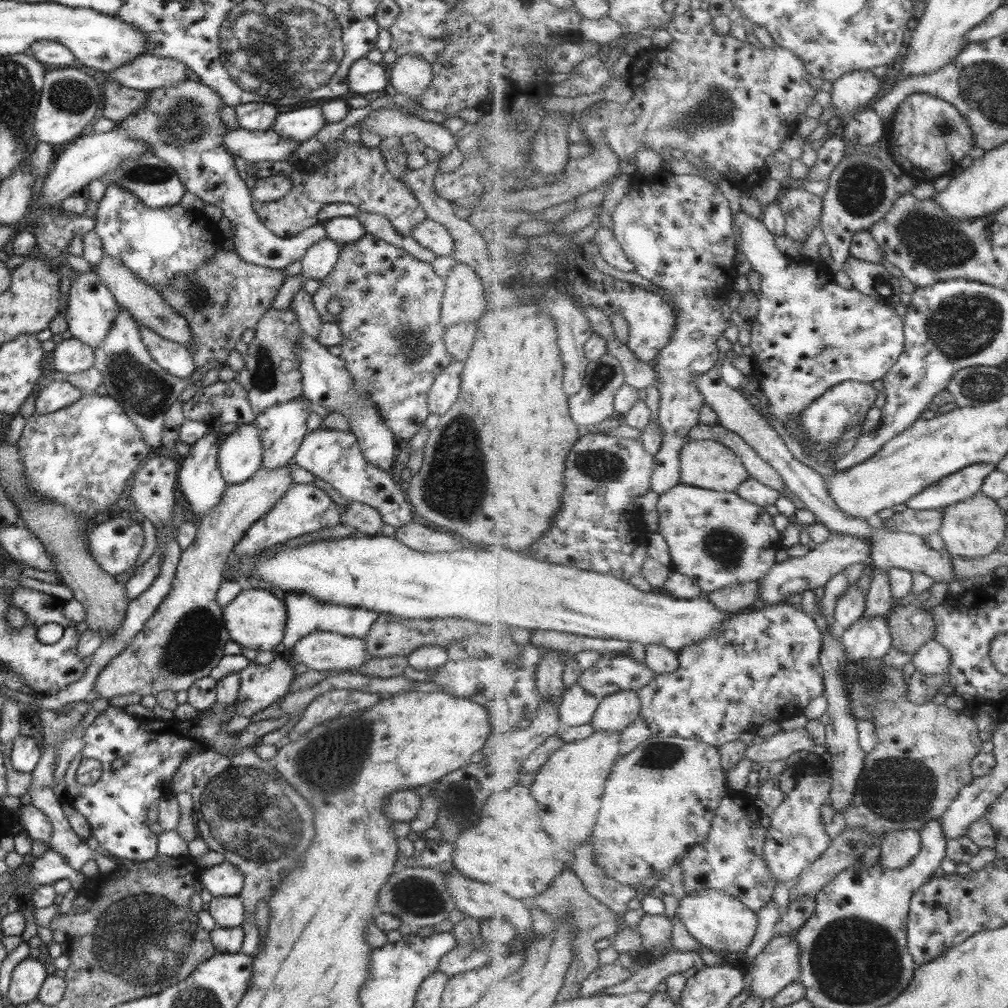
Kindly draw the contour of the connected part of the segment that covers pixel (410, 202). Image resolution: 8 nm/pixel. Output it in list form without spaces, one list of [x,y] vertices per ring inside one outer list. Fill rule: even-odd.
[[[340,134],[337,138],[329,141],[329,144],[325,145],[321,152],[313,153],[313,156],[309,155],[307,157],[309,164],[294,164],[293,171],[287,176],[289,192],[275,202],[267,202],[265,210],[261,210],[261,208],[259,210],[257,208],[252,209],[253,211],[255,210],[258,220],[274,236],[290,238],[313,225],[319,224],[318,212],[323,206],[334,203],[346,203],[355,206],[358,211],[371,212],[385,217],[393,226],[395,233],[408,239],[409,235],[411,235],[411,229],[421,224],[426,218],[423,209],[419,207],[416,197],[404,187],[402,182],[387,172],[385,163],[381,159],[377,148],[371,149],[371,147],[366,147],[364,140],[360,146],[357,146],[342,141],[341,138],[342,135]],[[299,174],[309,174],[309,176],[313,176],[313,180],[297,180]]]

